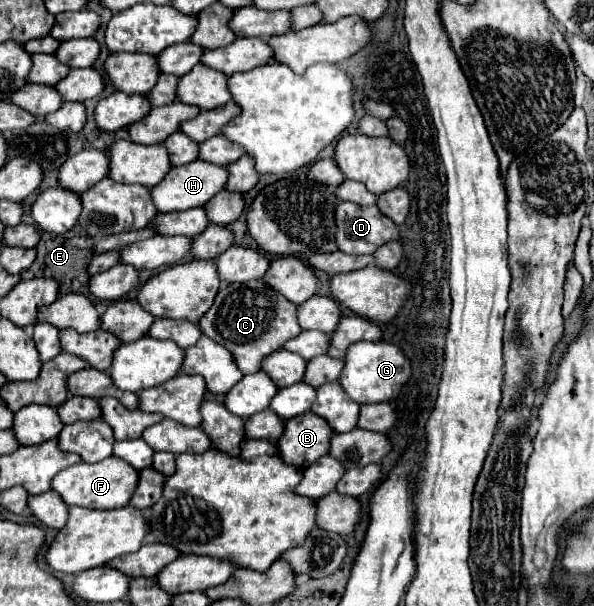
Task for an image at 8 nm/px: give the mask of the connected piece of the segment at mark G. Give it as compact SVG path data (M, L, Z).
M362 341L350 345L346 355L346 365L340 375L340 383L350 399L364 405L364 403L380 403L396 399L402 387L408 383L410 375L412 375L412 363L398 345L386 341L376 341L376 343Z

